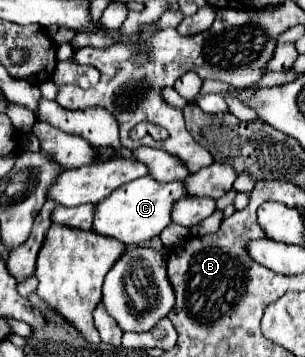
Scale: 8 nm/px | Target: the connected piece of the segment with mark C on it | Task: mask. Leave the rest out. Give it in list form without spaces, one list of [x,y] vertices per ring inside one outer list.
[[[149,175],[139,177],[119,187],[119,191],[113,191],[111,195],[107,195],[103,203],[97,203],[93,231],[103,237],[113,237],[125,245],[141,245],[143,241],[159,235],[171,223],[171,207],[179,197],[185,197],[185,195],[187,193],[181,181],[159,183]]]

